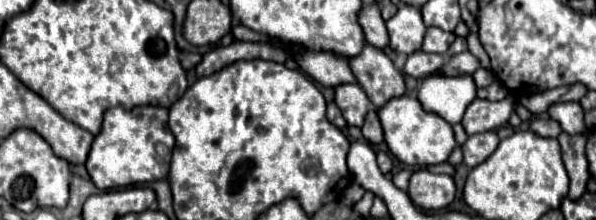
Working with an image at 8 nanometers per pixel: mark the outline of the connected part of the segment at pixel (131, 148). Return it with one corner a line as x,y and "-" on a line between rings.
141,105
133,109
111,107
103,115
101,131
95,135
89,157
87,173
99,189
127,187
149,183
167,177
175,137
167,125
169,111
159,105

